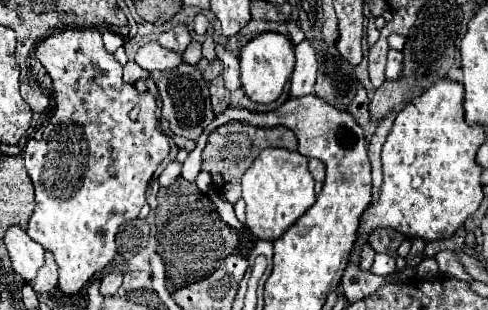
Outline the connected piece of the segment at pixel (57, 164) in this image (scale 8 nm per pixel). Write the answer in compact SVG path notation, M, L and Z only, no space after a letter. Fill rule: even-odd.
M98 30L56 32L42 40L34 54L54 84L56 112L44 128L42 140L30 138L22 152L36 190L36 206L26 232L32 240L42 244L44 250L52 252L58 264L58 288L66 294L78 294L84 284L114 258L114 238L120 224L138 218L140 208L146 202L144 194L152 174L160 162L168 158L168 138L158 128L154 96L150 92L140 96L134 86L122 82L122 66L106 52ZM134 106L140 106L138 120L128 118L128 112Z

